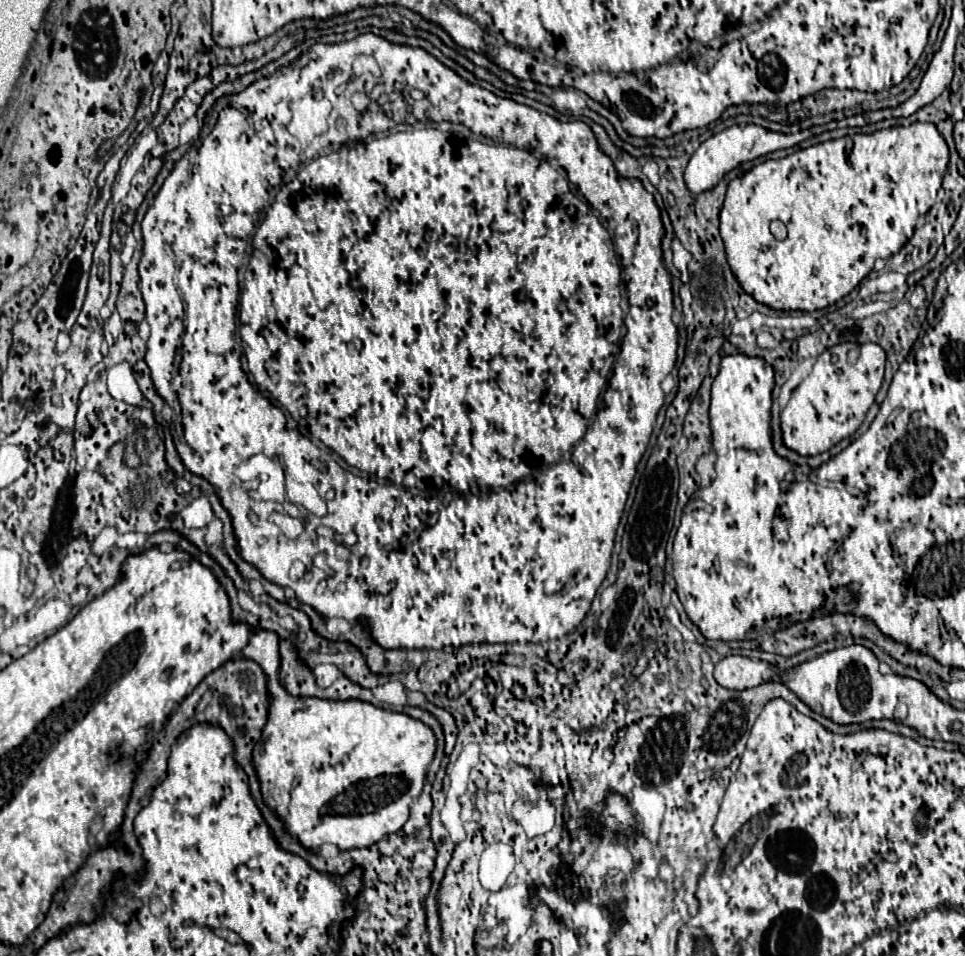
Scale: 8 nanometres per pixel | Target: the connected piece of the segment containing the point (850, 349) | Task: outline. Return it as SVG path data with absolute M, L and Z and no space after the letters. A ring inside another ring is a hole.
M845 342L827 348L815 362L811 374L793 390L781 412L783 444L801 456L827 452L831 446L851 436L861 422L883 382L885 352L873 342Z

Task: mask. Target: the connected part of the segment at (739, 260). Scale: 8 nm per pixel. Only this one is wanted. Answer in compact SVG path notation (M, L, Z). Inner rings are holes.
M915 122L911 126L887 128L887 130L879 130L875 134L845 136L845 138L839 138L839 140L829 140L829 142L823 142L823 144L815 144L815 146L805 148L805 150L797 150L791 156L785 156L781 160L765 160L765 162L753 166L741 178L735 178L735 180L729 182L725 204L723 204L723 210L719 214L719 231L721 238L723 238L723 244L725 244L727 262L733 270L733 274L737 276L741 288L749 296L753 296L759 304L765 304L773 310L813 312L813 310L825 308L829 304L835 304L839 298L847 296L873 270L873 264L875 264L877 258L883 258L883 260L891 258L913 236L913 228L917 224L917 218L927 214L927 210L935 204L937 192L941 188L941 178L943 178L943 172L945 172L947 164L949 164L949 148L947 148L943 136L937 132L937 128L933 124L925 124L925 122ZM771 220L781 220L787 226L787 238L783 242L777 242L773 238L773 234L769 232L769 222Z

